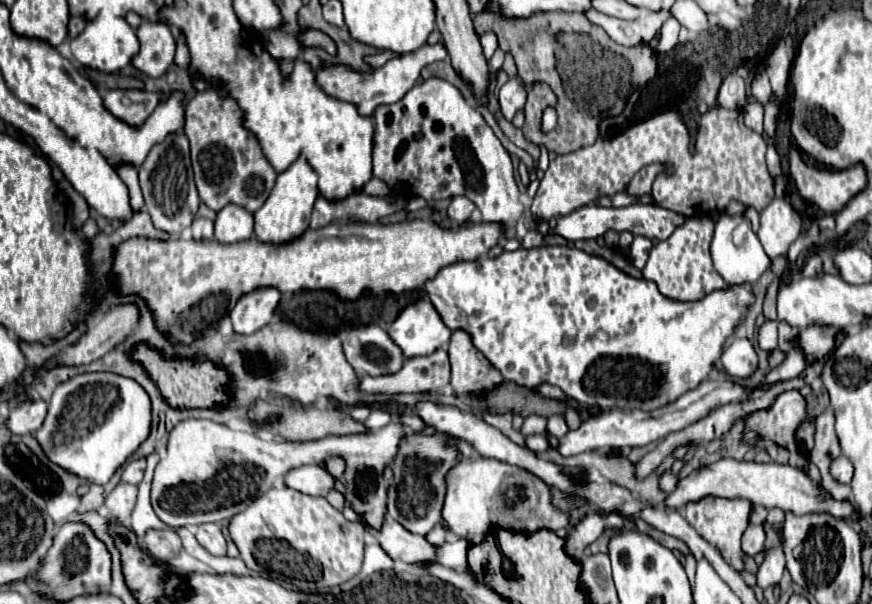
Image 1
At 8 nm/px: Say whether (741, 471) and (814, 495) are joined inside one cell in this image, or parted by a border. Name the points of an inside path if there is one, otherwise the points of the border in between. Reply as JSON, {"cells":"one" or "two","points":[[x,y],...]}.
{"cells":"one","points":[[812,500]]}

